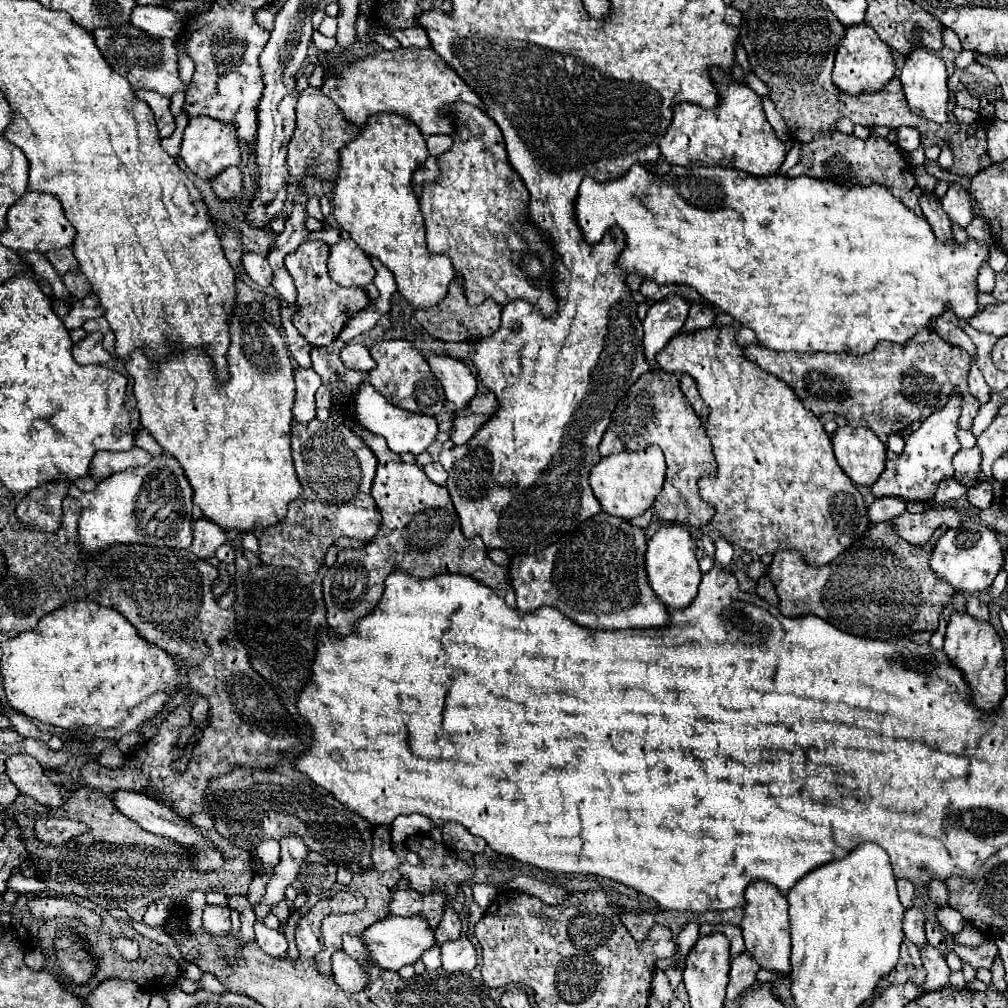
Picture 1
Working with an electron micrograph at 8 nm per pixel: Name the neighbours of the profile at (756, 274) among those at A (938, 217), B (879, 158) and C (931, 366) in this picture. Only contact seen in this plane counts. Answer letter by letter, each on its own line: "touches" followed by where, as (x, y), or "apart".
A: touches (933, 231)
B: touches (861, 184)
C: touches (841, 352)

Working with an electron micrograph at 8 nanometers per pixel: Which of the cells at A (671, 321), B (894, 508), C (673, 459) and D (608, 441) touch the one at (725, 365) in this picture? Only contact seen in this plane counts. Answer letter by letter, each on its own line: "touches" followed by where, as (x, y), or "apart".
A: touches (664, 345)
B: touches (866, 515)
C: touches (707, 473)
D: apart

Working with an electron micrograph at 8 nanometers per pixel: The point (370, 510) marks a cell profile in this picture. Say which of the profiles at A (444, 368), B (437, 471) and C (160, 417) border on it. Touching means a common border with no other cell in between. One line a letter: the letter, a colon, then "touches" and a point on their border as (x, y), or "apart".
A: apart
B: apart
C: touches (296, 477)

